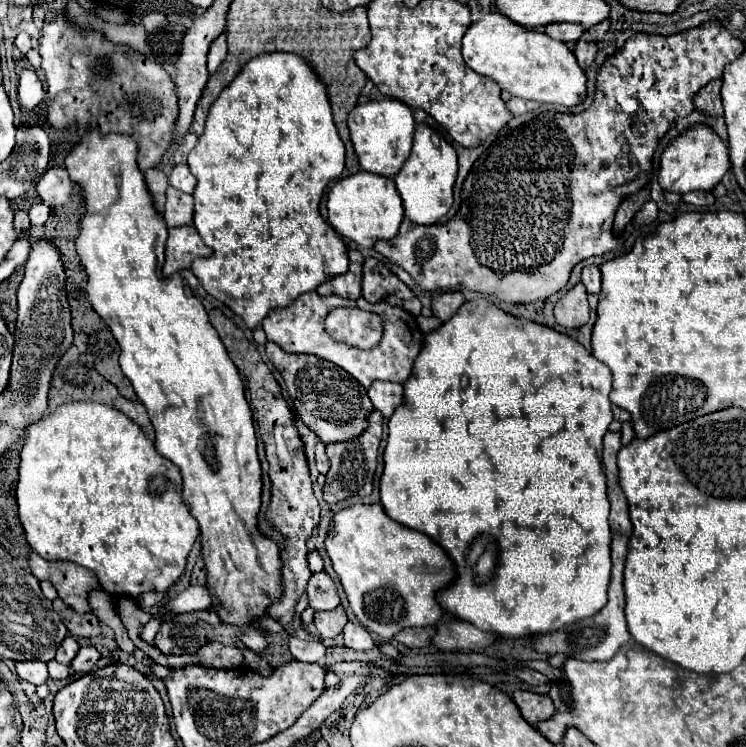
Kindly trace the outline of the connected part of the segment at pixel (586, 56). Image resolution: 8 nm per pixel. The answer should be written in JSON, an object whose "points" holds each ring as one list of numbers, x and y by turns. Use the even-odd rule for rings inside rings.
{"points":[[580,39,580,41,576,43,576,47,574,47,574,57,576,57,578,65,580,65,582,69,586,69,586,67,594,61,596,51,598,51,596,43,586,43,586,41]]}

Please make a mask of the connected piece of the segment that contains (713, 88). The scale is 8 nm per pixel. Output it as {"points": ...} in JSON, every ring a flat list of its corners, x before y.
{"points":[[720,79,710,81,704,89,700,89,694,97,696,109,710,115,722,115,722,101,720,101]]}

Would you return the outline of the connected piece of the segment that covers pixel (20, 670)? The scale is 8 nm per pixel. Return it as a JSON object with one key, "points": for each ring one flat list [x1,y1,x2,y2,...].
{"points":[[22,661,22,663,16,663,16,673,20,679,32,683,32,685,42,685,46,683,48,679,48,669,46,669,46,663,36,663,36,661]]}

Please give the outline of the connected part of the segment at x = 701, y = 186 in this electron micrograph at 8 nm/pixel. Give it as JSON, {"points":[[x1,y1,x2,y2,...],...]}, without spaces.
{"points":[[702,123,692,125,686,129,682,135,674,137,670,145,662,153,660,161,660,173,658,181,664,191,680,191,680,193,690,193,690,191,712,191,724,177,724,173,730,169,730,159,728,159,728,145,718,137,718,133]]}

